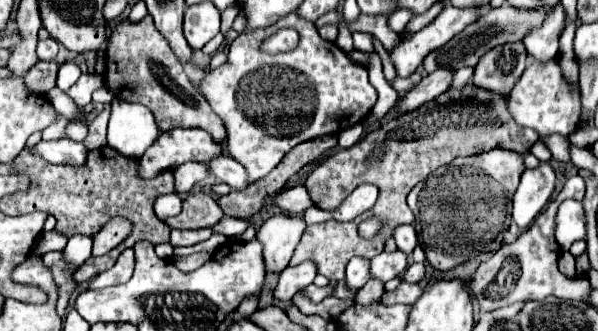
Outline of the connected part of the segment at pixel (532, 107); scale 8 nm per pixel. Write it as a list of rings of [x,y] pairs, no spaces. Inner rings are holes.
[[[552,59],[548,63],[532,61],[532,65],[528,65],[524,69],[522,77],[514,85],[514,89],[508,97],[508,107],[510,107],[510,113],[518,125],[534,129],[542,139],[548,135],[554,135],[554,133],[568,137],[570,133],[574,133],[582,125],[580,123],[582,121],[580,91],[574,89],[564,79],[562,69],[556,63],[556,59]]]

